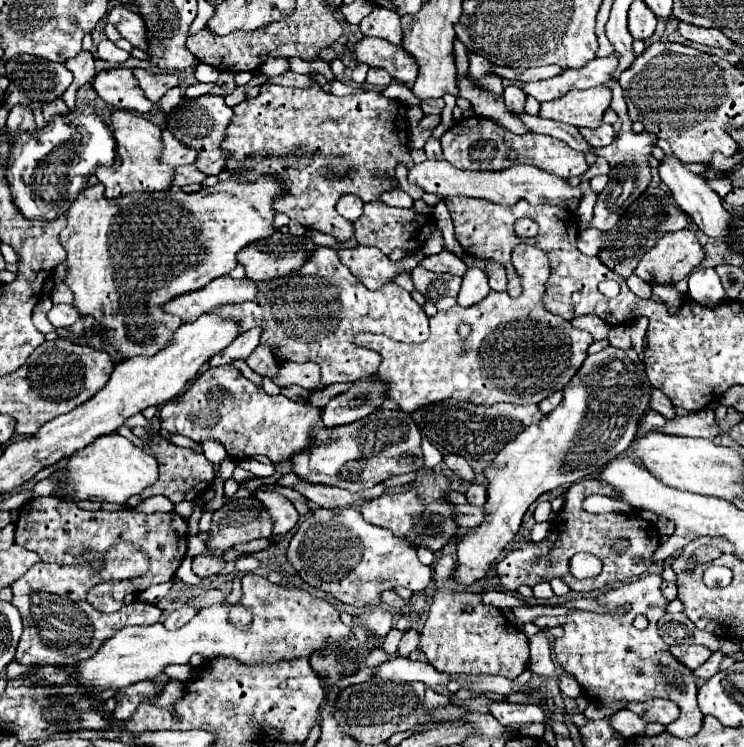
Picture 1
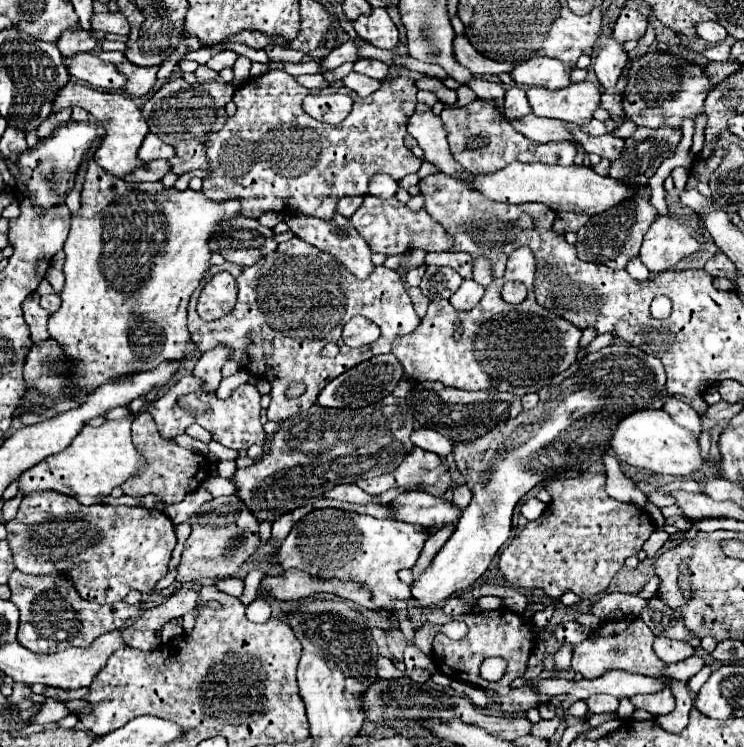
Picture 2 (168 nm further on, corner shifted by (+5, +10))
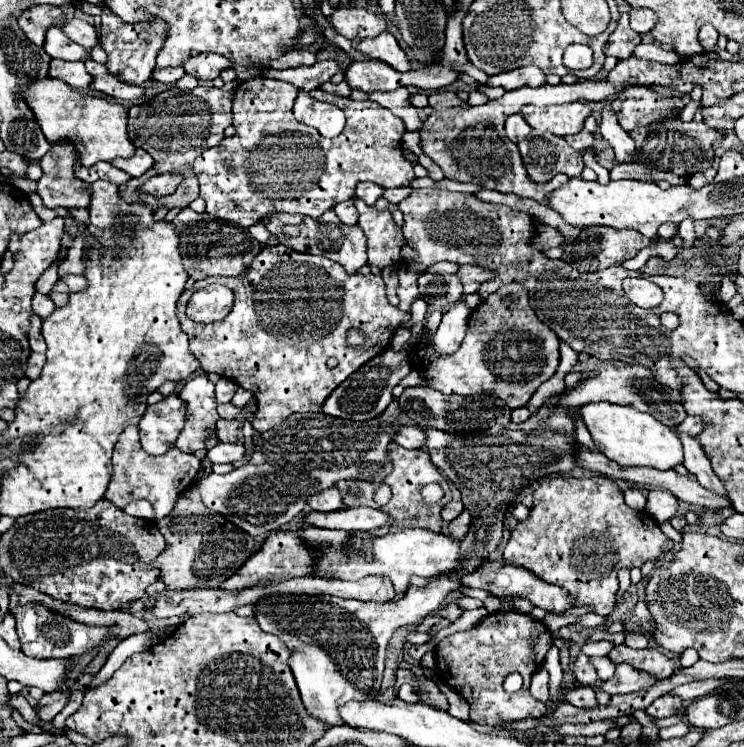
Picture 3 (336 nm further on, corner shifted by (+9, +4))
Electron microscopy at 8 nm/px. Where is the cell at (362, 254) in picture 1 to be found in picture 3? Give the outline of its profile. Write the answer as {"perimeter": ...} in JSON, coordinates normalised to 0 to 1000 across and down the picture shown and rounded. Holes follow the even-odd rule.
{"perimeter":[[[449,281],[435,284],[430,292],[414,292],[414,289],[392,292],[387,286],[360,286],[360,289],[352,292],[352,300],[360,305],[363,316],[368,316],[374,327],[387,329],[398,337],[438,343],[438,345],[460,353],[468,367],[478,367],[481,359],[487,359],[492,353],[492,319],[489,319],[489,311],[484,308],[484,303],[460,300],[454,295],[454,289],[449,286]],[[384,300],[398,300],[403,305],[403,316],[401,319],[384,319],[379,313],[379,303],[384,303]]]}

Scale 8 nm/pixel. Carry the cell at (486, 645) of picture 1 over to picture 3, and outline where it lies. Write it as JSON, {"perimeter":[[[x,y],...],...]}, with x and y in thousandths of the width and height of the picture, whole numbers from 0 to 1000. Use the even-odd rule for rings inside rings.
{"perimeter":[[[694,817],[656,822],[642,838],[626,846],[613,846],[586,865],[586,889],[591,908],[632,942],[632,964],[651,972],[675,972],[704,961],[728,961],[734,942],[720,937],[710,918],[718,897],[731,886],[742,865],[742,849],[731,833]],[[699,900],[704,908],[702,924],[683,929],[675,913],[683,902]]]}

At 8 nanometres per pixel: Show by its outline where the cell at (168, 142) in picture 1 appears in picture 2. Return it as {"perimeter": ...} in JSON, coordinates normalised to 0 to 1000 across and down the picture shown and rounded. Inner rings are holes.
{"perimeter":[[[199,179],[196,185],[194,185],[194,193],[188,195],[188,203],[185,203],[185,209],[188,209],[188,214],[191,217],[204,217],[204,214],[212,214],[212,212],[231,212],[237,203],[234,203],[234,198],[231,195],[226,195],[226,193],[220,193],[210,179]]]}

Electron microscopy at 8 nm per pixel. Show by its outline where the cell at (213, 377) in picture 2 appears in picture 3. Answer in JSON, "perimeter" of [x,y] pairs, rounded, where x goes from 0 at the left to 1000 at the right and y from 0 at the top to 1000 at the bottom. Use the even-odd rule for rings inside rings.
{"perimeter":[[[266,501],[242,522],[242,535],[250,541],[250,568],[237,589],[237,600],[247,605],[282,602],[296,589],[290,586],[290,533],[288,514],[277,501]]]}

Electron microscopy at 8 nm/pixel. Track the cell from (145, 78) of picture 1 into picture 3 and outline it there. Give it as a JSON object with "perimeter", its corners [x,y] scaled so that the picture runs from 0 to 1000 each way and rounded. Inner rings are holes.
{"perimeter":[[[116,80],[116,91],[124,99],[124,120],[137,123],[142,129],[151,129],[156,134],[183,134],[194,126],[188,115],[177,115],[169,110],[161,110],[153,99],[142,94],[140,86],[132,86],[126,80]]]}

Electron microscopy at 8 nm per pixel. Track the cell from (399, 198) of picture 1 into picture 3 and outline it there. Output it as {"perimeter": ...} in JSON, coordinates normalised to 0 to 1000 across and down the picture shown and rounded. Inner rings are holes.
{"perimeter":[[[484,244],[478,249],[478,262],[484,268],[489,268],[495,276],[503,276],[503,270],[513,262],[513,257],[516,257],[516,252],[511,252],[508,246],[500,246],[500,244]]]}

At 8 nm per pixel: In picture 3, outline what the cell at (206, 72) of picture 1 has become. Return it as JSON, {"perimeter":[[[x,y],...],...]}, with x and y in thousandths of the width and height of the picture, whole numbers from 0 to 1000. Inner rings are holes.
{"perimeter":[[[210,91],[204,96],[204,104],[212,107],[212,110],[220,110],[220,112],[234,112],[239,110],[250,96],[245,91]]]}

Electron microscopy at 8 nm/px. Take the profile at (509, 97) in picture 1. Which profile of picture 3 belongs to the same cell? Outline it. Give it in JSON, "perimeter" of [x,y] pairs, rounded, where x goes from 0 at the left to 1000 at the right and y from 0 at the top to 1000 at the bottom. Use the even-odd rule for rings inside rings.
{"perimeter":[[[688,153],[683,161],[680,161],[680,182],[688,187],[688,190],[702,190],[704,185],[710,185],[710,179],[715,177],[715,171],[710,169],[710,163],[699,155],[699,153]]]}

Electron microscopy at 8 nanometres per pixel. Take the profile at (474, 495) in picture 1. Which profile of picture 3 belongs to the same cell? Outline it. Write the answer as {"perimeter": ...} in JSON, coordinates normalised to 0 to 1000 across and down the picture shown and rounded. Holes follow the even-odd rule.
{"perimeter":[[[608,669],[605,675],[599,675],[597,680],[594,680],[594,693],[599,696],[599,699],[605,699],[605,696],[610,696],[618,685],[624,683],[624,677],[621,677],[621,672],[613,672],[613,669]]]}

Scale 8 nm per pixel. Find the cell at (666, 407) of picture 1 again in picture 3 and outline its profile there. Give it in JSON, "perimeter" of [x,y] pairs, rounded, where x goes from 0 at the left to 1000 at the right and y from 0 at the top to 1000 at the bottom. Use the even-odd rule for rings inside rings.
{"perimeter":[[[922,581],[914,584],[914,589],[917,589],[917,597],[919,597],[919,618],[917,621],[922,624],[922,629],[935,637],[941,651],[957,656],[960,661],[968,661],[968,664],[978,667],[978,659],[973,656],[973,648],[960,635],[960,629],[954,624],[954,616],[946,610],[946,602],[938,594],[938,589],[930,586],[930,584],[922,584]]]}

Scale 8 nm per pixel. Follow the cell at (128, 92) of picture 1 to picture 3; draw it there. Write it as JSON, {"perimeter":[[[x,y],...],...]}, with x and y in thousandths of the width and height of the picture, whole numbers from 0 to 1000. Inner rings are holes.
{"perimeter":[[[70,80],[67,83],[67,94],[65,94],[67,104],[78,104],[83,110],[89,110],[97,118],[118,118],[124,110],[124,102],[116,96],[113,83],[89,83],[89,80]]]}

